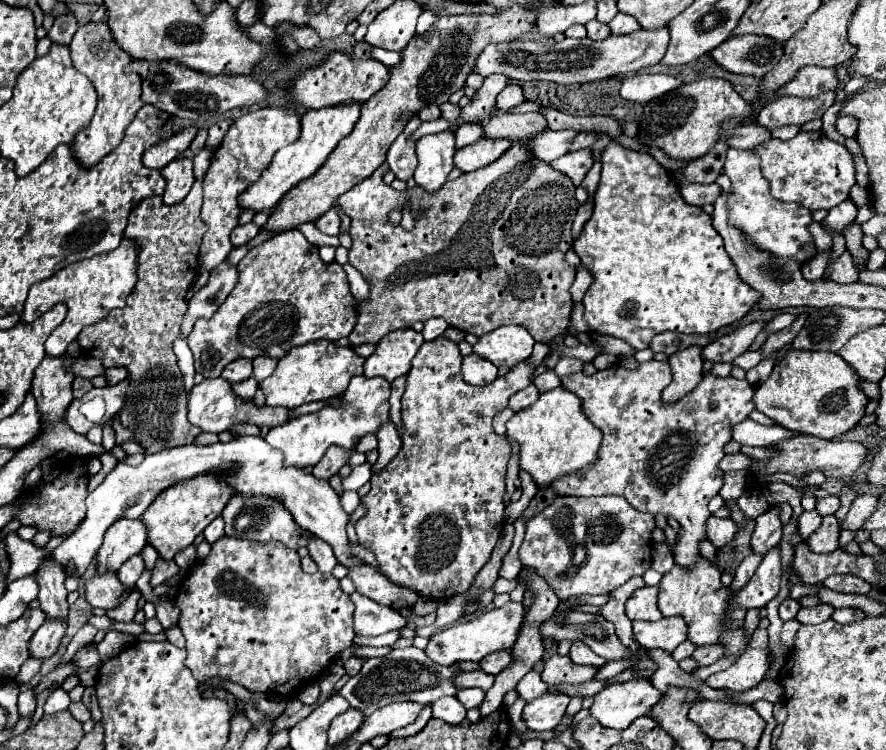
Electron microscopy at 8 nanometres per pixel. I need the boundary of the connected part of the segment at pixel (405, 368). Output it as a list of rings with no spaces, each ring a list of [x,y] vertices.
[[[401,328],[385,334],[375,352],[365,360],[365,376],[381,376],[393,382],[397,376],[409,372],[411,360],[423,344],[423,336],[413,328]]]

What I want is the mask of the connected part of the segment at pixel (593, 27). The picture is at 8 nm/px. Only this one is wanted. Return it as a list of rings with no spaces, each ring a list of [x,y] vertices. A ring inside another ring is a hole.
[[[591,20],[587,24],[587,36],[591,40],[603,40],[603,36],[609,36],[611,30],[609,30],[609,24],[605,22],[599,22],[599,20]]]

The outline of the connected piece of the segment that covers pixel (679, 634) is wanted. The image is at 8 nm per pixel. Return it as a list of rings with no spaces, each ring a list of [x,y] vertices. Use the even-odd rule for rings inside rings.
[[[683,616],[661,618],[657,622],[635,620],[633,636],[647,650],[663,648],[667,652],[673,652],[683,640],[687,640],[687,622],[681,618]]]

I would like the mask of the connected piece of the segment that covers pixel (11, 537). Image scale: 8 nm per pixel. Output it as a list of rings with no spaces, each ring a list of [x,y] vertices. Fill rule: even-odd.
[[[9,532],[5,536],[5,550],[9,554],[11,560],[11,570],[9,570],[9,578],[7,584],[11,584],[13,580],[33,574],[33,568],[37,568],[37,560],[41,560],[41,556],[45,556],[45,552],[51,552],[68,536],[52,537],[43,548],[37,548],[33,542],[25,542],[17,536],[17,532]]]

